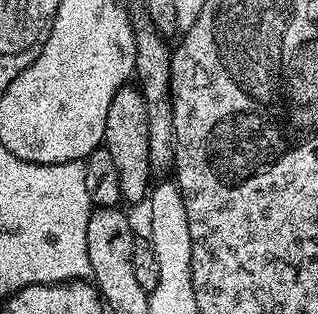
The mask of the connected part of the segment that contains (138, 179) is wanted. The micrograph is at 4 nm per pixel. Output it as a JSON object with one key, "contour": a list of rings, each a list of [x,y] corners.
{"contour":[[[131,85],[119,88],[113,97],[113,105],[109,105],[109,117],[105,117],[102,146],[113,156],[113,166],[117,168],[117,181],[121,181],[123,199],[131,203],[139,203],[142,199],[144,202],[153,186],[153,168],[149,157],[149,113],[145,109],[142,91]]]}

